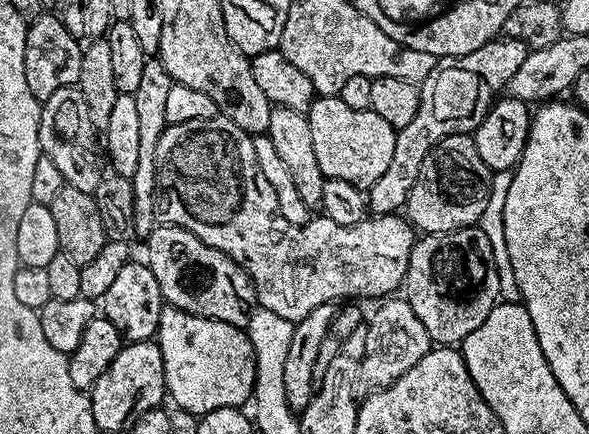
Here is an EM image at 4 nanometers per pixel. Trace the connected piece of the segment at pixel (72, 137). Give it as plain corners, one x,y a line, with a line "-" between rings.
78,86
62,87
57,89
57,93
53,93
53,97
42,100
39,108
39,150
60,170
64,184
76,192
93,193
103,180
105,159
101,154
100,140
98,143
95,138
97,138
97,132
93,125
93,117
89,117
89,105
85,105
85,97
79,92

